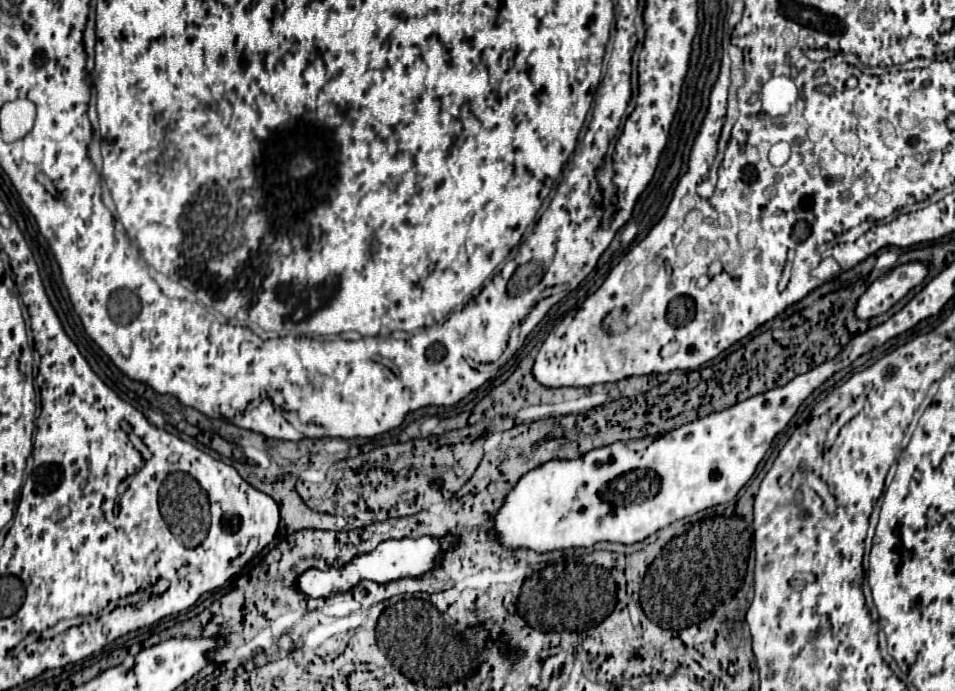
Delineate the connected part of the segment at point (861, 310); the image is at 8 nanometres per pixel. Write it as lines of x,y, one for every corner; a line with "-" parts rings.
920,261
898,265
892,271
884,273
858,299
858,303
856,303
856,319
864,321
864,319
872,319
876,315
886,313
912,287
920,285
924,281
926,273
928,273
928,269

